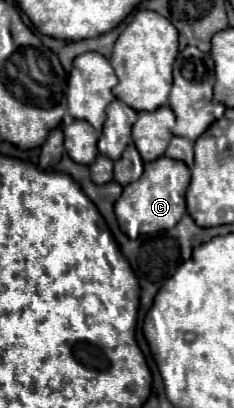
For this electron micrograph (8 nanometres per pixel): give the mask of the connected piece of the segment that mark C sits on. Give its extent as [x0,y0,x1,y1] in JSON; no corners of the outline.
[115,156,189,239]

